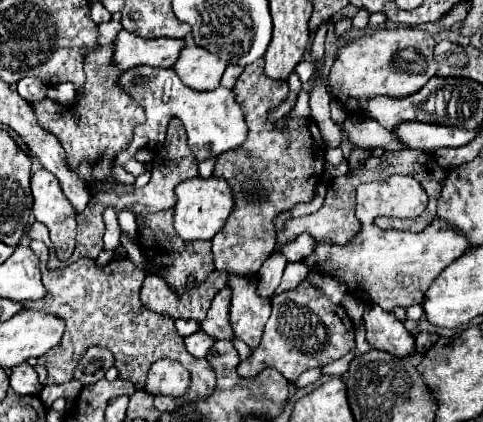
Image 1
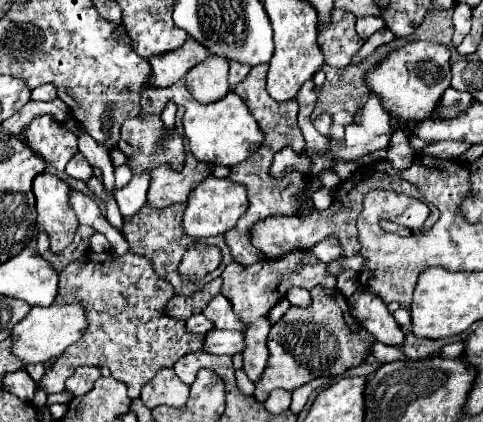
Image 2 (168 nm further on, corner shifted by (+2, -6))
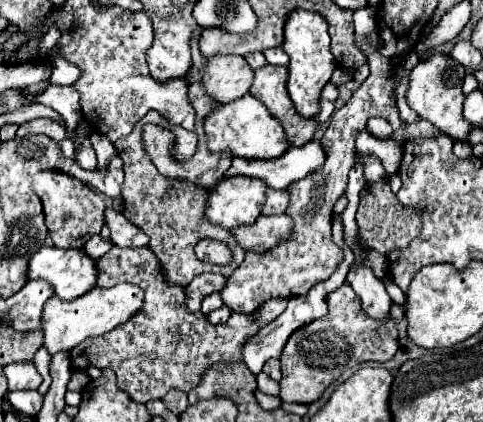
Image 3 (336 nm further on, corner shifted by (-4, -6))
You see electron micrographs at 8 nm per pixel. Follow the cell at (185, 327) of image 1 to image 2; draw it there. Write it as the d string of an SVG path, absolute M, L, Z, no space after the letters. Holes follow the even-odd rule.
M196 314L190 320L186 320L186 328L188 328L188 332L194 332L194 334L206 334L214 326L212 326L212 320L204 318L204 314Z

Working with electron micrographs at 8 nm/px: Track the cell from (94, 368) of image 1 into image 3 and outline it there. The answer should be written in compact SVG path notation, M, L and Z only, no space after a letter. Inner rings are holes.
M72 372L72 378L70 378L70 382L68 382L68 390L84 390L88 384L90 384L90 374L88 372Z

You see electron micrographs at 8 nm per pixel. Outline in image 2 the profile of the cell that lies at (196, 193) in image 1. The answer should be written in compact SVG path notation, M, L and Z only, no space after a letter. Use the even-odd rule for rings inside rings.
M208 176L200 186L196 186L188 198L184 212L184 232L192 238L206 238L224 234L236 226L238 218L248 208L248 192L242 184L232 182L230 178L214 178Z

